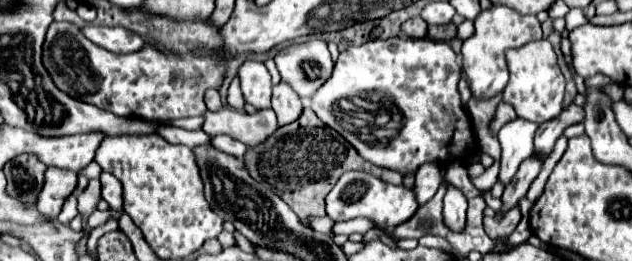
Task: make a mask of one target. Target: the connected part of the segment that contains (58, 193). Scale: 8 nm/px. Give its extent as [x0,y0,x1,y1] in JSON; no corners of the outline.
[37,167,77,221]

